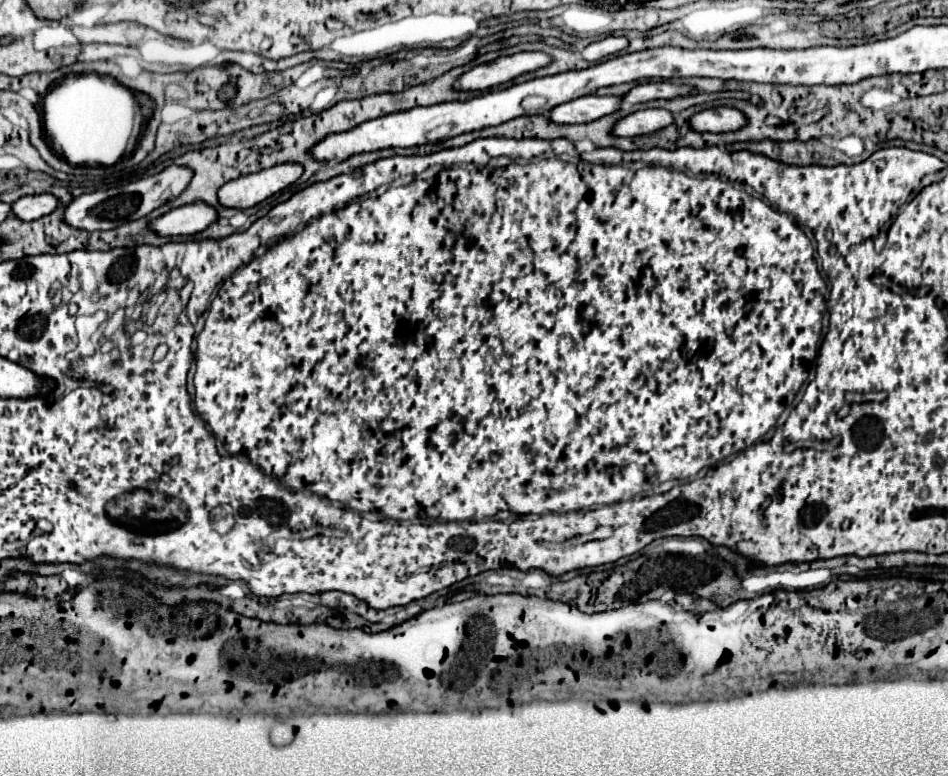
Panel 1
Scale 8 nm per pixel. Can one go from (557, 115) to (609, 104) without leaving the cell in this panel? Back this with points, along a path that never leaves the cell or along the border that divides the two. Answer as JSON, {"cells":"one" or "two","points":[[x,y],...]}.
{"cells":"one","points":[[575,111]]}

